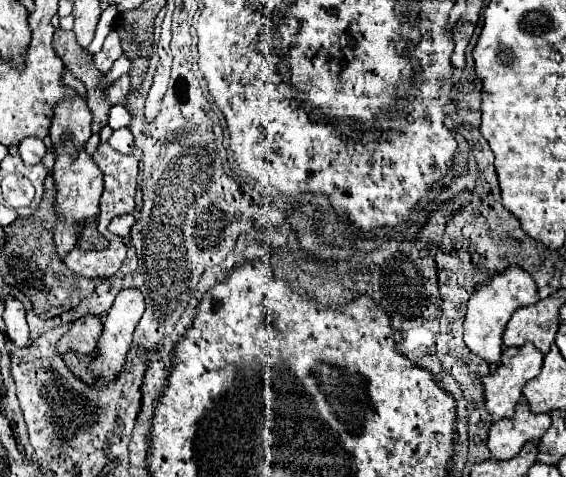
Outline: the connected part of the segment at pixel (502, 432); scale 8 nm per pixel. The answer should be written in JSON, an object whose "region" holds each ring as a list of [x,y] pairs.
{"region":[[[520,402],[512,418],[500,418],[492,424],[488,448],[494,458],[508,460],[520,452],[524,442],[538,442],[542,434],[546,434],[550,422],[550,414],[532,414],[528,404]]]}

